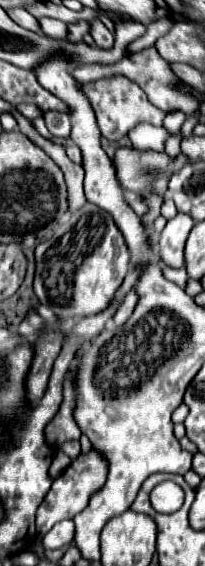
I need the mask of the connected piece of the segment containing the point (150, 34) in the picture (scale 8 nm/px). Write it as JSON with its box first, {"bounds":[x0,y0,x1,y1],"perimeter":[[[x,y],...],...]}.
{"bounds":[128,18,174,53],"perimeter":[[[170,18],[157,19],[146,26],[144,36],[128,44],[130,53],[141,51],[155,45],[158,38],[164,36],[171,29],[174,21]]]}

